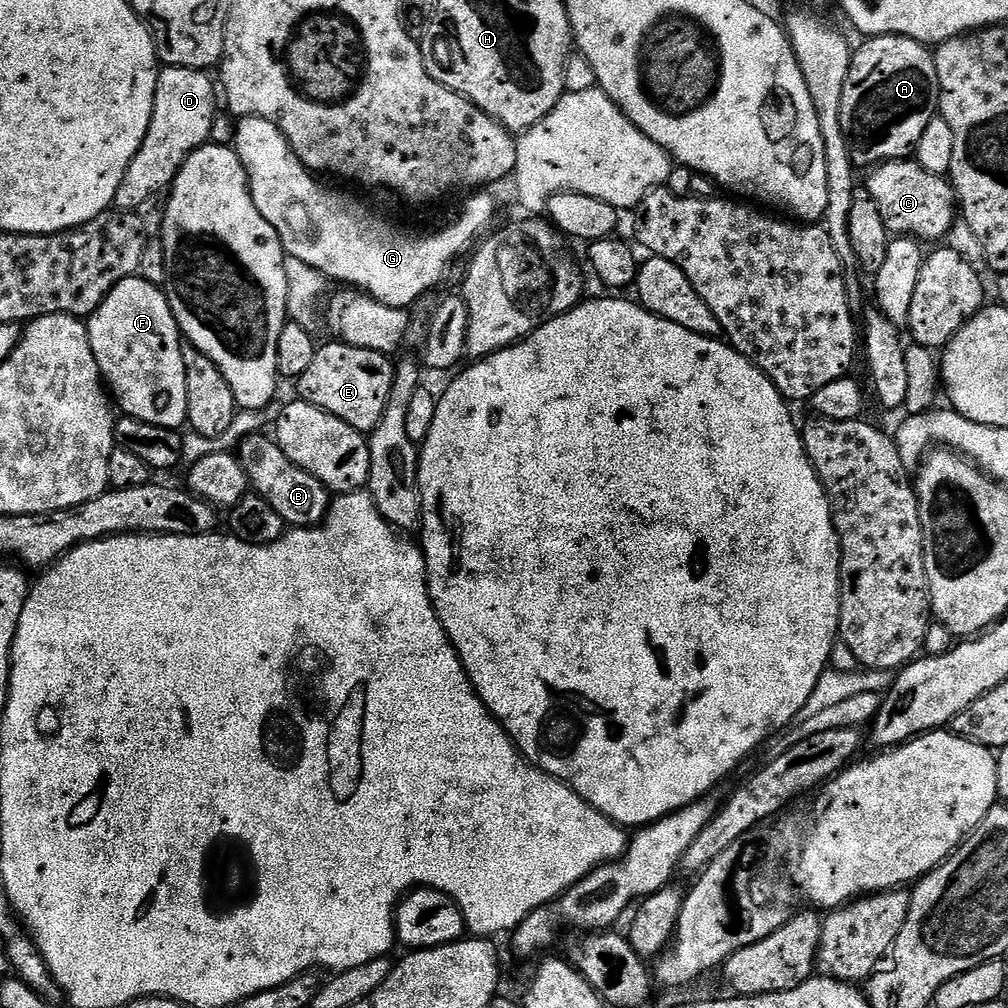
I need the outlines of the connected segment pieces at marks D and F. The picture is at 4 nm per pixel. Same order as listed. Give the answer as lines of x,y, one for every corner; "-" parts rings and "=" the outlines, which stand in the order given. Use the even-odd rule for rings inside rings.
164,66
160,68
158,86
154,94
154,114
150,122
150,130
126,174
122,178
122,186
118,186
115,207
120,210
140,210
147,200
152,200
160,191
171,189
172,183
176,181
176,175
182,170
182,166
203,144
213,139
212,127
216,124
216,96
218,100
218,88
207,71
198,68
173,68
=
139,274
126,278
106,294
98,310
87,317
86,323
94,358
115,407
125,416
133,416
154,426
183,429
188,423
184,344
165,289
159,284
146,282

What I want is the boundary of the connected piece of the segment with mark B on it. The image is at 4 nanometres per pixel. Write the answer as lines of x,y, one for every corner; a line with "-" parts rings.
271,435
248,436
240,444
238,449
240,465
246,470
251,491
261,496
278,514
282,514
285,525
292,528
314,528
323,525
328,517
328,510
332,507
333,497
314,474
302,470
282,450
282,446
276,443

